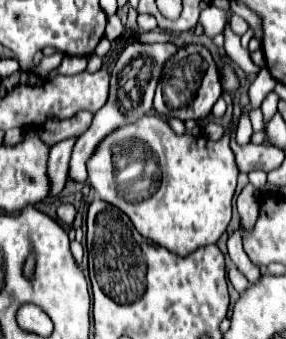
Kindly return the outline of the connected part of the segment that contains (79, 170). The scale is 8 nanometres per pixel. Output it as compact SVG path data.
M133 42L121 52L121 56L119 56L119 60L111 72L111 90L109 90L107 104L93 116L93 124L89 126L89 130L83 136L79 136L79 140L73 146L71 160L69 160L69 180L81 182L81 184L85 182L85 178L87 178L87 168L85 168L87 156L91 156L91 152L95 150L95 144L99 144L99 140L103 136L107 136L109 132L113 132L119 126L133 124L135 120L139 120L139 116L145 116L151 112L153 92L155 92L155 86L157 86L159 76L163 72L163 64L169 60L169 56L171 56L171 52L175 52L175 48L177 46L173 46L173 44Z

